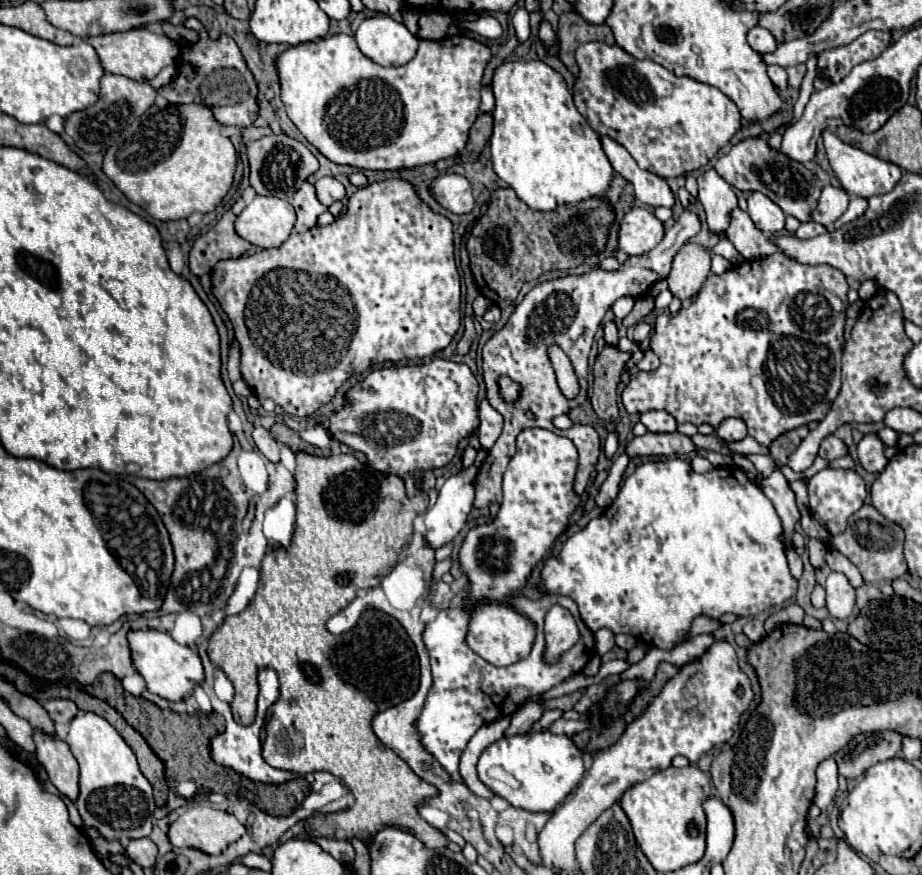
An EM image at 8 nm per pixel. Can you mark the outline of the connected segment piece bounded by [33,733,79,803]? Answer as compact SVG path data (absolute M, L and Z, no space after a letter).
M35 733L33 739L37 745L37 759L45 767L49 781L75 803L79 797L79 767L73 753L69 753L69 745L57 735L45 737L45 733Z

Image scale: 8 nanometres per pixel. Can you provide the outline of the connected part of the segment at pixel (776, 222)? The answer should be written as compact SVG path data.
M751 193L747 197L747 213L753 219L753 223L767 235L779 233L785 227L785 215L783 211L763 193Z

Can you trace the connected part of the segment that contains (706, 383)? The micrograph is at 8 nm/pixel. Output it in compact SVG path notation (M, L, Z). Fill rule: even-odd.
M773 253L765 259L755 259L755 261L743 261L739 265L733 265L731 269L727 269L723 275L709 275L707 277L707 285L701 287L699 297L693 305L679 309L677 313L661 313L655 319L655 327L651 333L651 349L655 351L655 355L661 359L659 369L655 371L639 371L635 375L629 377L627 385L623 387L621 393L621 401L623 407L627 409L627 413L647 413L647 411L667 411L669 415L675 417L677 425L681 423L693 423L693 425L701 425L701 423L709 423L713 429L717 429L725 419L729 417L737 417L743 419L749 435L761 443L761 445L769 445L771 441L775 441L779 435L797 429L801 425L809 425L813 421L821 421L831 403L835 401L839 387L841 387L841 349L843 349L843 327L845 327L845 303L831 291L825 289L825 283L819 283L819 267L831 267L831 265L801 265L797 261L789 261L787 257L781 257L781 253Z

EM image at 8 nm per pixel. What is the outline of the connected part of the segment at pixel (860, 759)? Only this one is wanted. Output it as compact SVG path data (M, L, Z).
M893 731L861 733L853 737L839 753L839 775L861 777L869 765L891 759L899 753L903 737Z

